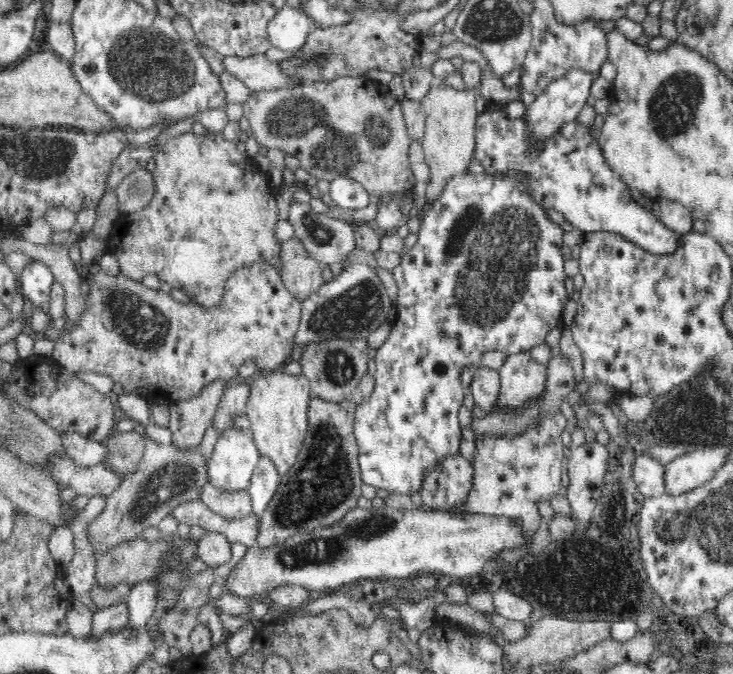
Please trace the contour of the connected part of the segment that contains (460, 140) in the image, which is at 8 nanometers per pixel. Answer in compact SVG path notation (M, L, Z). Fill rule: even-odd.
M436 80L420 102L425 117L425 133L420 141L425 152L425 163L431 168L429 184L421 193L421 202L426 206L438 198L451 175L468 172L475 148L474 122L477 112L474 104L472 90L457 90Z

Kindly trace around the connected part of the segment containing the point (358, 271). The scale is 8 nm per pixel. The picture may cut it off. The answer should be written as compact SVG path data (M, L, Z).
M364 264L346 265L342 273L336 276L332 282L325 283L315 294L312 294L301 304L302 321L295 337L294 348L300 344L334 338L354 339L359 336L367 340L372 332L375 332L383 323L388 322L392 306L390 296L388 296L375 269Z

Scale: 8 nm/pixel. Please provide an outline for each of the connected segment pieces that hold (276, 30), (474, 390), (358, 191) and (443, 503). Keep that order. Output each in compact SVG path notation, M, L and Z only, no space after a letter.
M284 4L268 22L267 31L271 46L280 48L287 54L298 50L306 42L311 24L312 18L307 12Z
M479 366L474 374L470 392L474 397L475 405L490 412L499 398L499 370L488 366Z
M342 175L329 184L330 198L340 207L361 209L368 206L372 196L354 179Z
M462 455L448 456L438 466L424 472L424 482L420 486L423 506L432 512L447 512L460 506L472 488L474 469L472 463Z

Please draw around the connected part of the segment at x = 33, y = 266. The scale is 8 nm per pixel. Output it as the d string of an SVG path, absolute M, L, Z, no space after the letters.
M33 260L24 268L19 281L22 285L22 297L32 301L32 306L36 309L40 307L48 313L51 286L55 282L50 268L40 261Z

